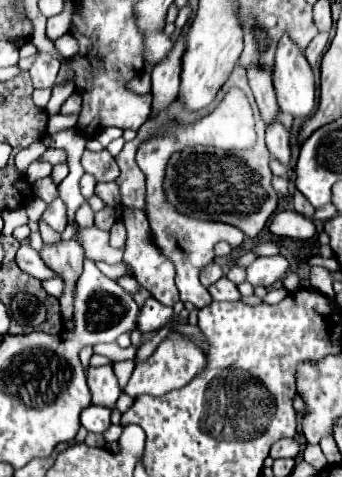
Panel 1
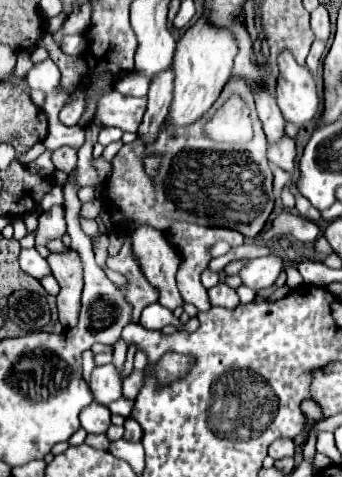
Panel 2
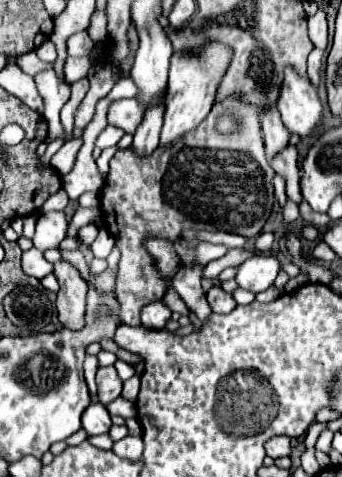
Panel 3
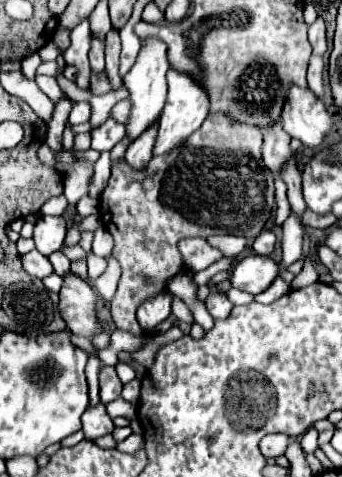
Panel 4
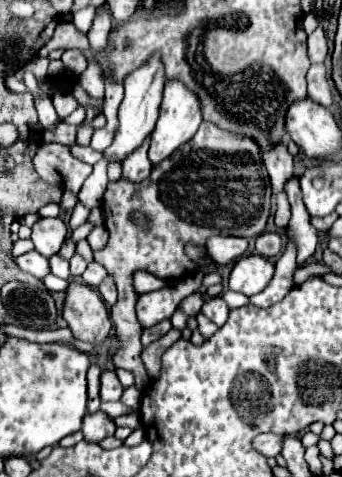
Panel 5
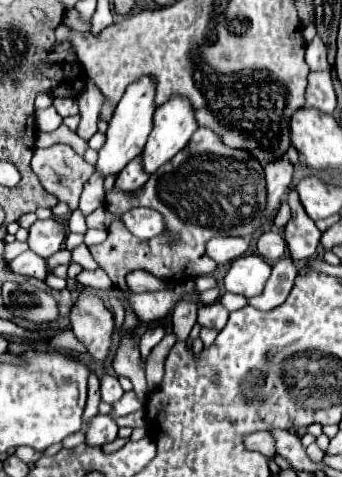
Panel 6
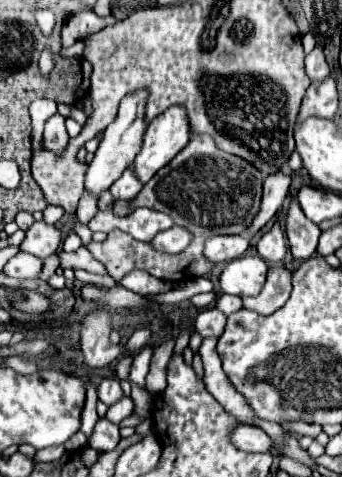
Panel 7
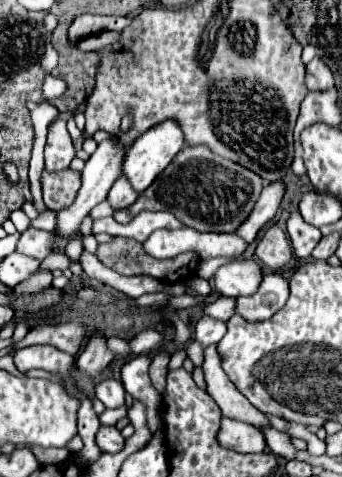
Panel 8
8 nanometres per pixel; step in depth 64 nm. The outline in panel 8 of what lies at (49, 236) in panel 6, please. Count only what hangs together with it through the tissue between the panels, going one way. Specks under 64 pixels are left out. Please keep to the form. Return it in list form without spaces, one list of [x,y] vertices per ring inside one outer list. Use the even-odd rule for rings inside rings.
[[[26,230],[26,232],[20,234],[16,252],[38,258],[38,260],[44,260],[50,254],[48,252],[48,236],[52,236],[52,234],[42,232],[42,230]]]

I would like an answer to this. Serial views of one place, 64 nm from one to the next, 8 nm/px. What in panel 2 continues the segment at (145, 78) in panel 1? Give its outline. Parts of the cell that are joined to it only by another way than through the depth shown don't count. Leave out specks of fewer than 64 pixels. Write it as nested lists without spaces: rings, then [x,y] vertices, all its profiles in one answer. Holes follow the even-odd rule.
[[[130,72],[124,78],[116,80],[114,90],[122,92],[124,96],[146,96],[146,92],[148,92],[148,80],[144,80],[142,76],[136,76],[134,72]]]

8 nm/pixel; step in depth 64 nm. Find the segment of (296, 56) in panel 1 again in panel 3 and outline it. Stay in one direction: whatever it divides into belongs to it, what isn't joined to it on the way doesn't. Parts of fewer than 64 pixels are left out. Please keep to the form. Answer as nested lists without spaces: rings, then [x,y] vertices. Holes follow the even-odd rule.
[[[286,68],[284,88],[280,90],[278,112],[290,134],[308,138],[314,134],[322,120],[322,104],[306,76],[298,76],[292,68]]]

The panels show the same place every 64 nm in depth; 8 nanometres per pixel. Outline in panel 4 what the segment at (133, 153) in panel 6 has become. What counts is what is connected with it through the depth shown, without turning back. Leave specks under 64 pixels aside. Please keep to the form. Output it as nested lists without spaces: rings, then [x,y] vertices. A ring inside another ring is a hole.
[[[148,40],[144,48],[140,48],[140,54],[130,68],[130,72],[124,76],[124,86],[130,92],[130,114],[124,124],[126,138],[134,142],[142,132],[146,132],[160,116],[164,100],[166,100],[166,72],[168,72],[168,60],[166,60],[166,48],[160,44],[160,40]]]

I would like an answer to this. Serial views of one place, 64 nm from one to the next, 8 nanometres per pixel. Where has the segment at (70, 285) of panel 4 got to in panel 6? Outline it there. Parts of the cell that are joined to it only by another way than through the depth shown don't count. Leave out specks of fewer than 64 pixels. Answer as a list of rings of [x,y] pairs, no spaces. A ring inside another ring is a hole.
[[[84,290],[72,306],[72,332],[86,346],[94,362],[104,362],[112,352],[114,316],[94,290]]]

